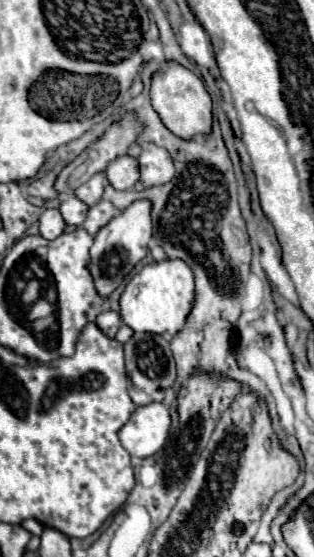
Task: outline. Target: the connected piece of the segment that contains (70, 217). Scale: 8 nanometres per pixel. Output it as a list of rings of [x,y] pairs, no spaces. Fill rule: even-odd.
[[[69,195],[61,201],[61,215],[65,219],[65,225],[71,225],[71,227],[81,227],[85,217],[87,217],[87,205],[83,205],[83,201],[79,201],[75,195]]]

